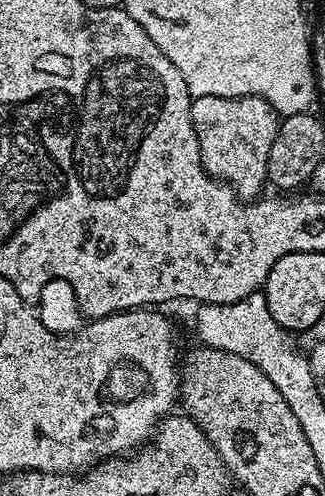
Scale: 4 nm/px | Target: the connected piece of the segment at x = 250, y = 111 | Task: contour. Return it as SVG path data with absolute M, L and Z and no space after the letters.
M199 96L193 98L191 120L195 124L205 171L213 178L228 182L238 199L256 199L262 193L260 190L267 186L267 156L271 152L271 144L275 144L279 125L279 115L272 104L251 96Z

